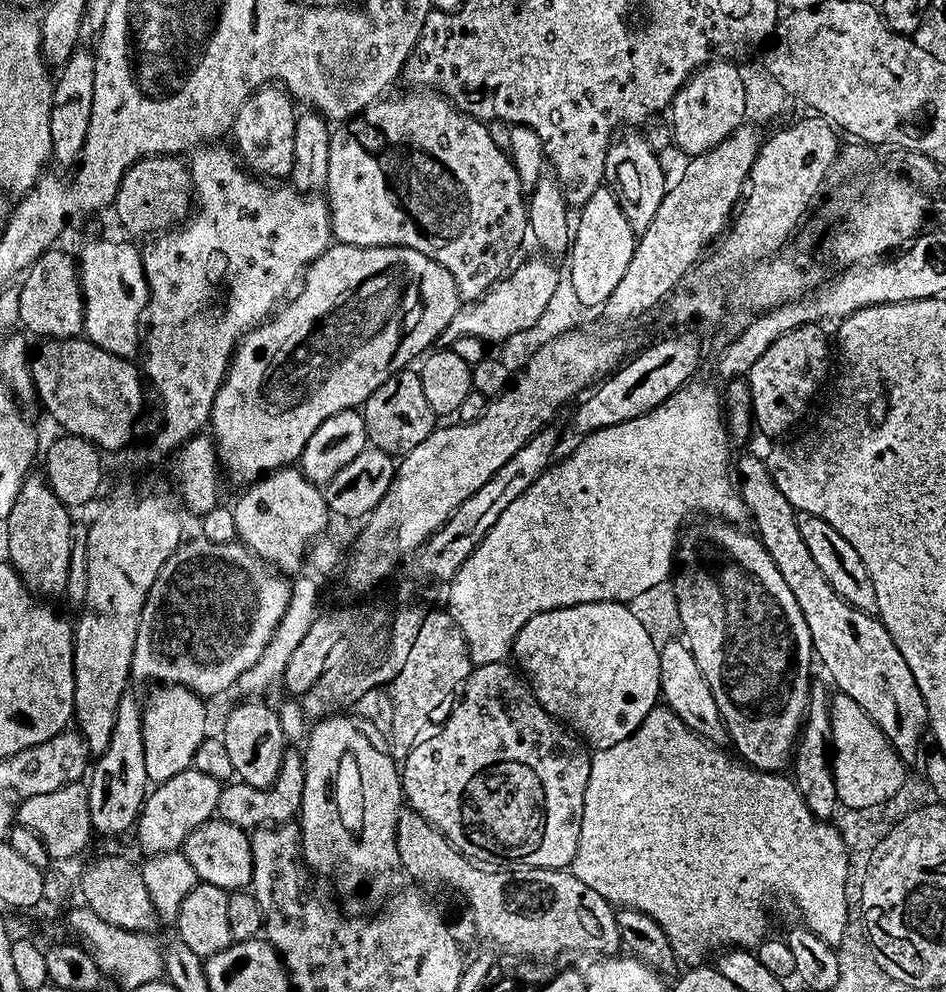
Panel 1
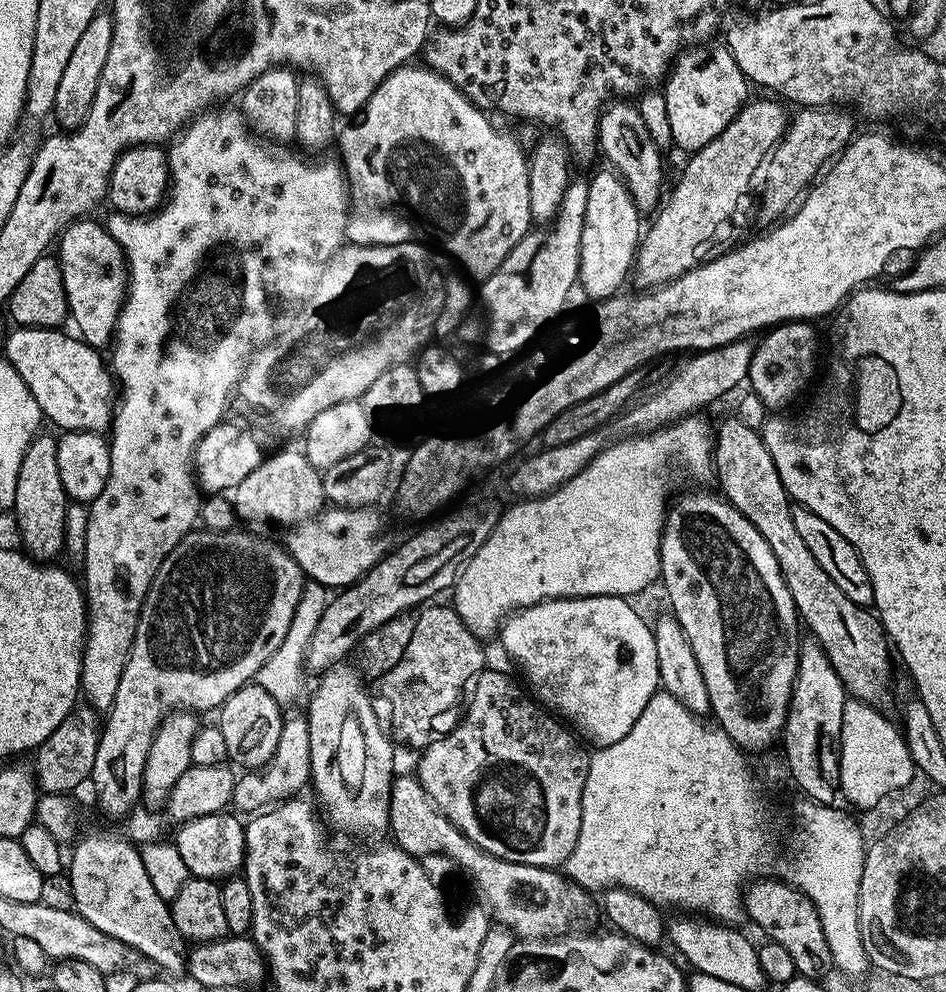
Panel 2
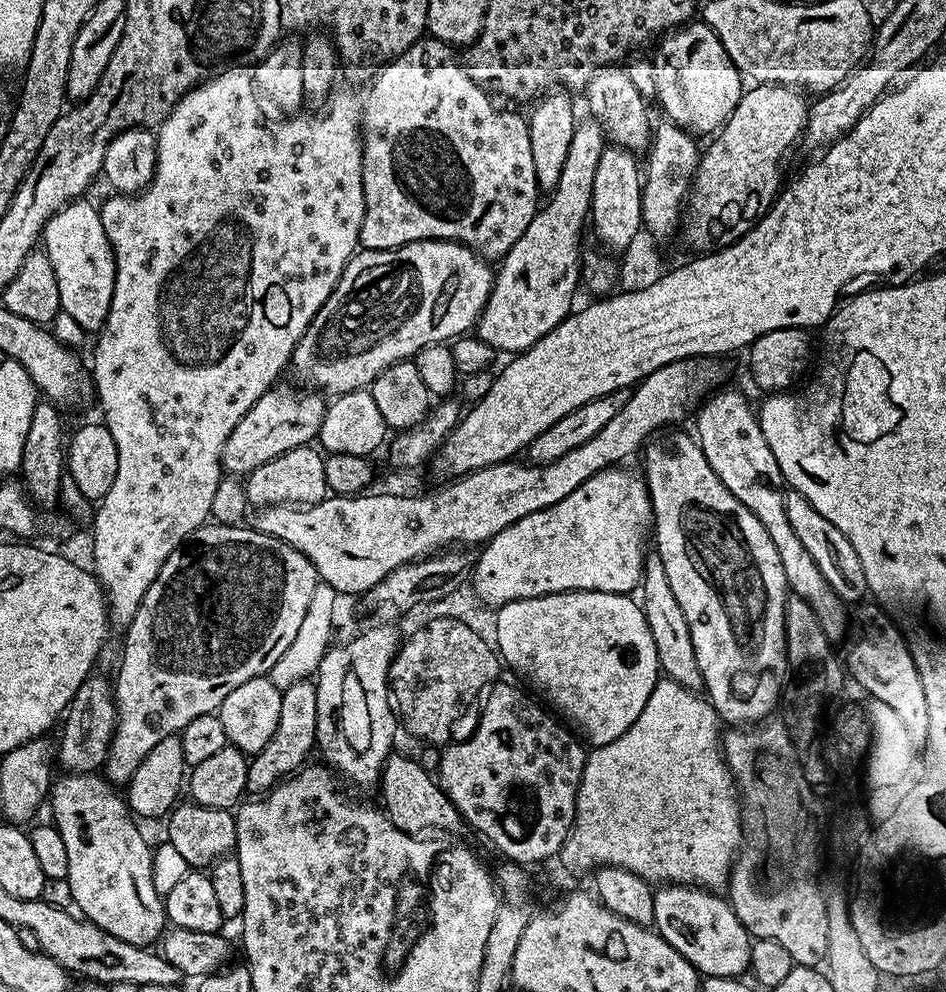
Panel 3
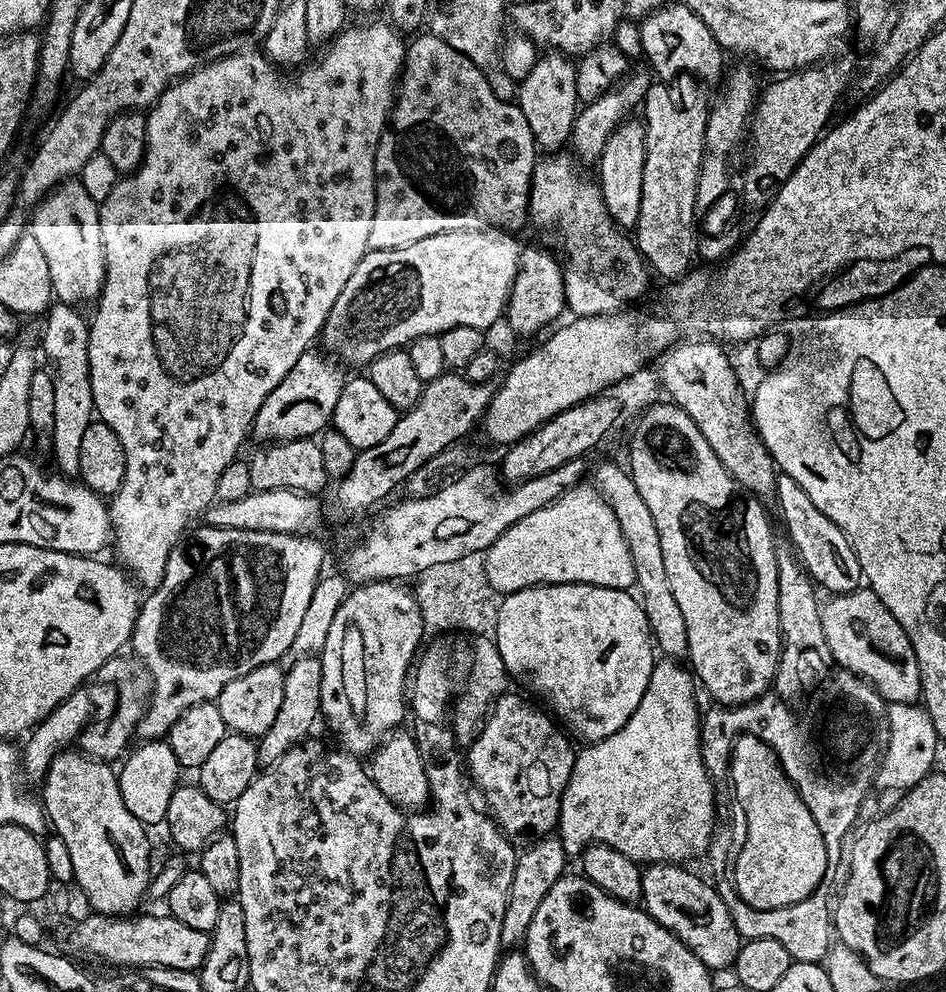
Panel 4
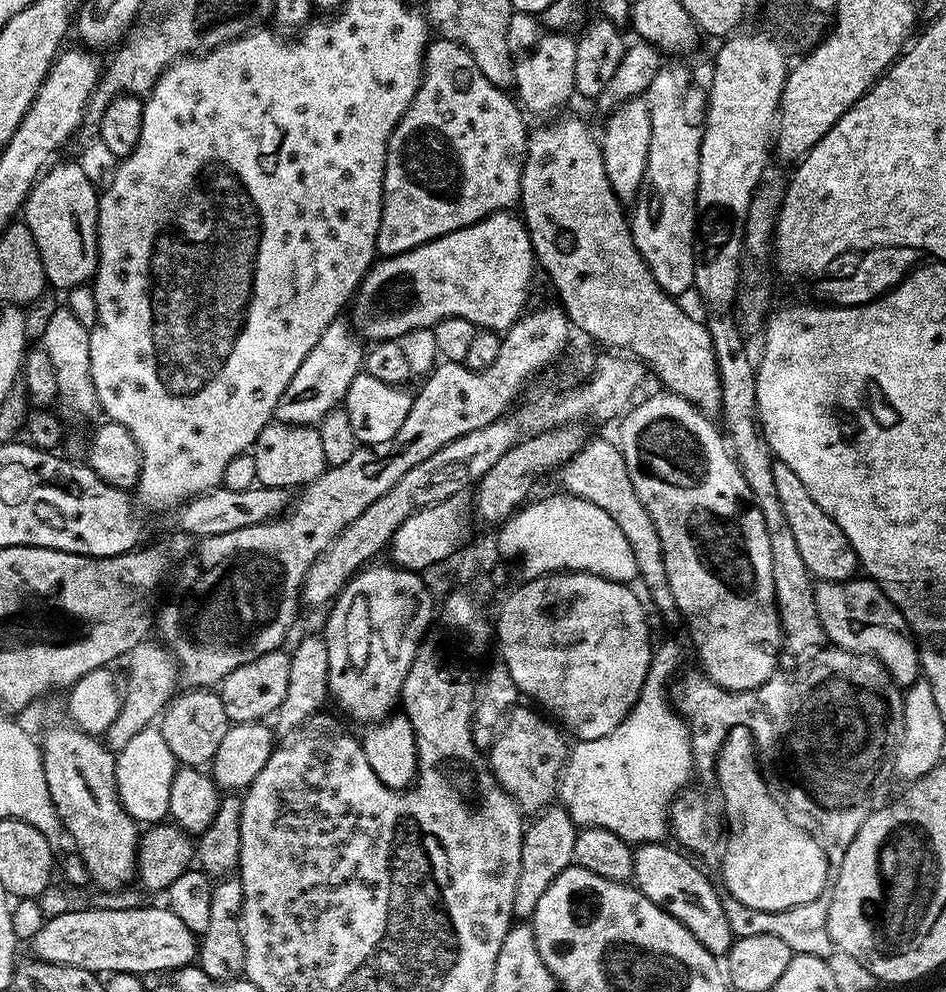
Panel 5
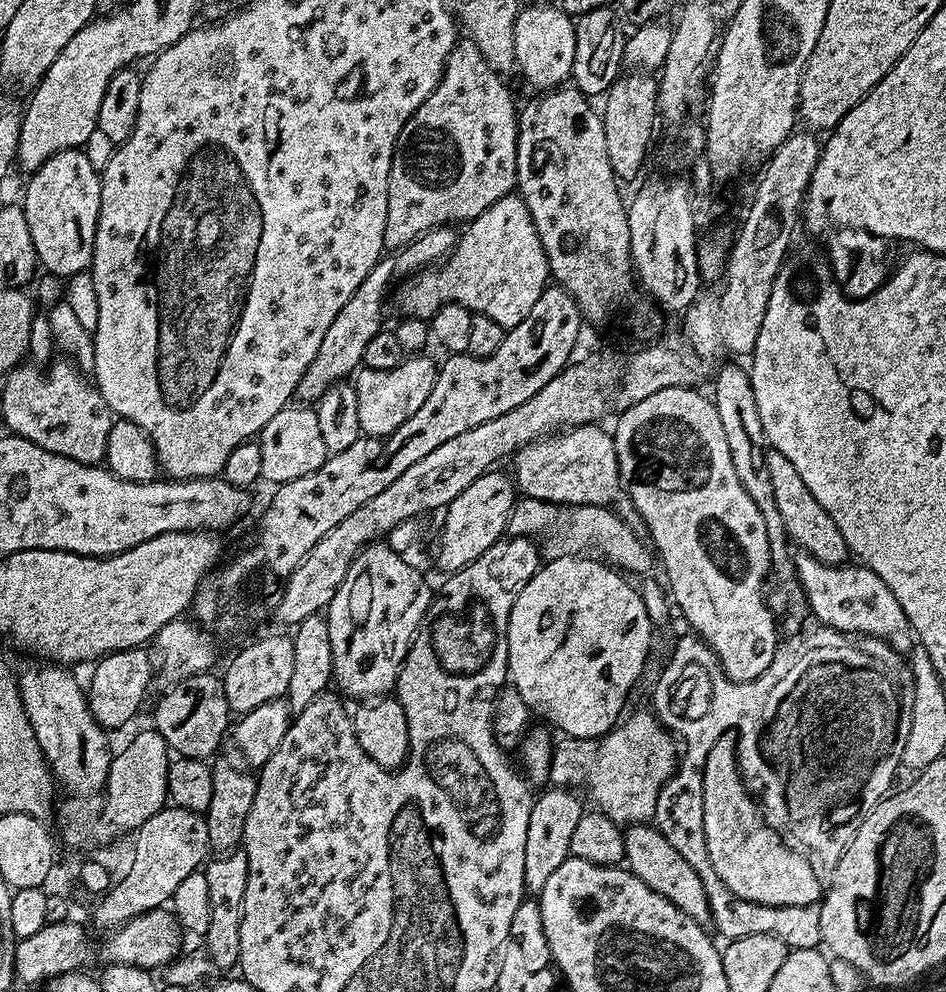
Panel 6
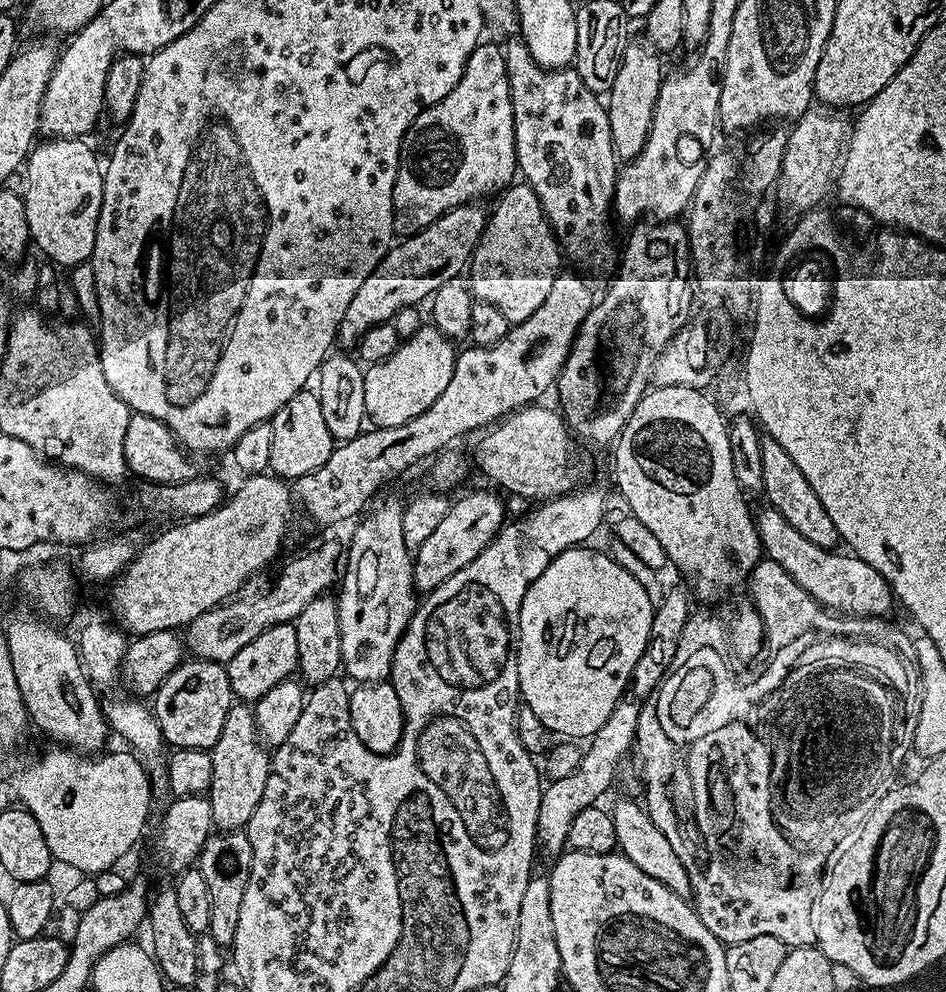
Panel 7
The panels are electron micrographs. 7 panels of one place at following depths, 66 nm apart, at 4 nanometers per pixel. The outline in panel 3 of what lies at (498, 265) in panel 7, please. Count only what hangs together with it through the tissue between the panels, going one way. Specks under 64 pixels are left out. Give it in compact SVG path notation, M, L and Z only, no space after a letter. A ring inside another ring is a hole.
M415 240L400 248L369 248L357 251L355 256L349 258L348 265L342 270L342 278L338 278L330 298L326 298L326 302L320 307L318 314L314 314L310 326L304 331L300 341L296 343L296 349L292 352L290 361L291 371L296 371L305 380L303 381L305 385L316 390L323 390L325 393L339 394L353 392L359 388L367 389L378 378L378 374L382 374L382 370L394 366L400 360L415 357L416 353L422 351L426 345L451 342L465 335L469 330L475 329L477 320L491 296L493 277L494 268L489 261L467 248L466 245L457 244L454 240Z

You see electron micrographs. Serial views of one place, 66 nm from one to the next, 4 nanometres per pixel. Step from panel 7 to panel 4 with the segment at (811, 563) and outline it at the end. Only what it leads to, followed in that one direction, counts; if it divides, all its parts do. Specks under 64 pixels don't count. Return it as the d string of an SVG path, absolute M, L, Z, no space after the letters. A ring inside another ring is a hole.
M867 586L855 588L852 592L837 592L829 595L821 603L822 634L826 634L826 646L830 650L832 659L841 669L853 672L864 681L868 681L881 698L888 704L915 704L921 699L920 667L918 658L914 654L914 646L906 634L906 630L886 610L886 602L878 598Z

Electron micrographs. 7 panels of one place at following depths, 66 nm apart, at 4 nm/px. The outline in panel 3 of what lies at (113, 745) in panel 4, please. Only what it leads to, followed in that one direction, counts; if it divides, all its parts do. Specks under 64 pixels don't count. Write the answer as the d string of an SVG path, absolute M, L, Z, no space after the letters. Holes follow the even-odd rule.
M99 674L85 678L68 703L68 710L62 717L63 724L64 729L60 732L60 740L58 739L58 764L64 767L63 771L68 774L92 774L103 769L116 729L116 701L109 681L107 684Z

